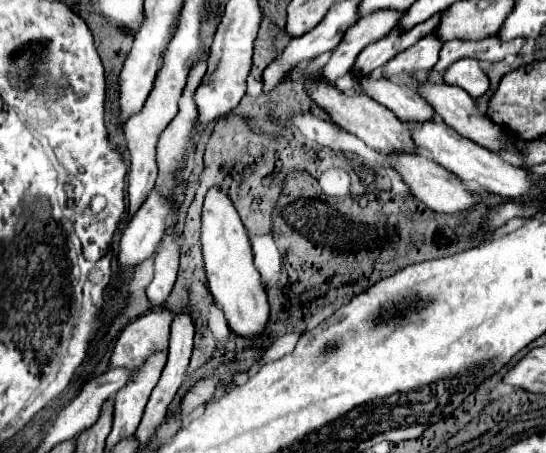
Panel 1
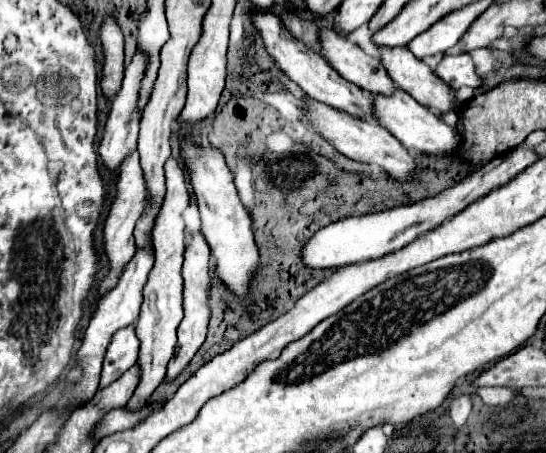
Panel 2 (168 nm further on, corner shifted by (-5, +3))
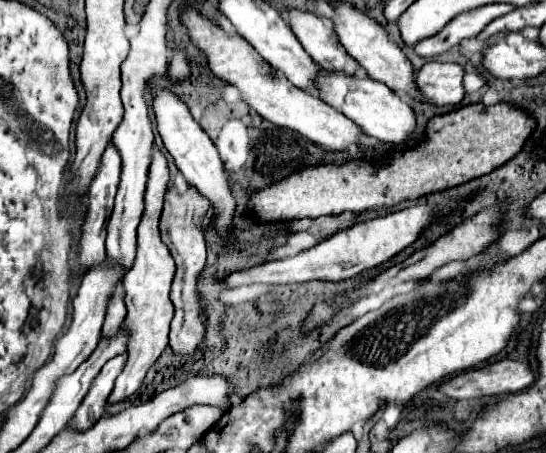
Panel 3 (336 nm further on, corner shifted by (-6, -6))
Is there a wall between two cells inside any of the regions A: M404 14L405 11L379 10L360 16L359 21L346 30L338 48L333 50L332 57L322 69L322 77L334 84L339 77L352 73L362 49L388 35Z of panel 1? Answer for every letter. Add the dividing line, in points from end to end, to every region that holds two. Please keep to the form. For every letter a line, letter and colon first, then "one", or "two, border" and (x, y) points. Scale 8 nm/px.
A: one

